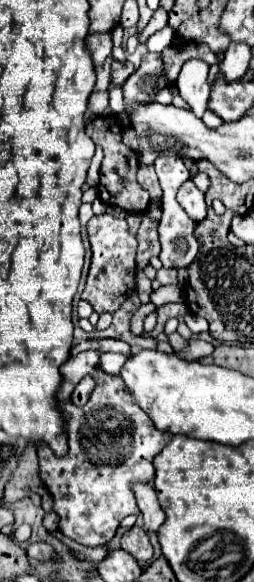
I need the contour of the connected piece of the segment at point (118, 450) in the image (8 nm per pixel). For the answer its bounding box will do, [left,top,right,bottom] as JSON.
[37,351,173,547]

